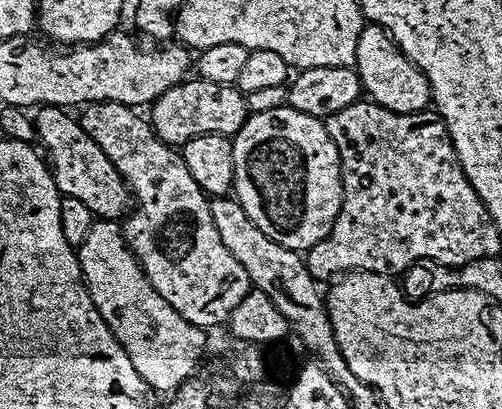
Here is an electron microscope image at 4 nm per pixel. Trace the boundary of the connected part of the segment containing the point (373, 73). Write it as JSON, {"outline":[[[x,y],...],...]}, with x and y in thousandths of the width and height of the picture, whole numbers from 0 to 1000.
{"outline":[[[749,61],[721,64],[711,112],[711,186],[719,193],[721,225],[763,267],[787,276],[843,271],[857,259],[855,203],[833,164],[789,115],[783,93]]]}

